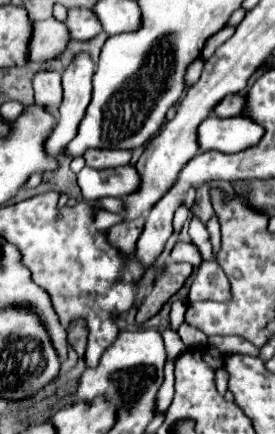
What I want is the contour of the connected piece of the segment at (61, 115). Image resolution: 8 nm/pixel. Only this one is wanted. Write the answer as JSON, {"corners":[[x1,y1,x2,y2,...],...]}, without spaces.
{"corners":[[82,52,64,70,64,74,62,74,64,100,58,110,58,122,44,142,44,150,48,156,62,154,66,150,68,142,76,136,78,124,84,118,86,106,90,104,94,68,96,66,90,60,90,56]]}

